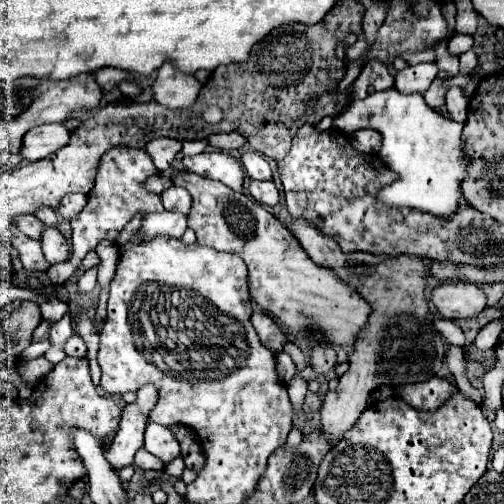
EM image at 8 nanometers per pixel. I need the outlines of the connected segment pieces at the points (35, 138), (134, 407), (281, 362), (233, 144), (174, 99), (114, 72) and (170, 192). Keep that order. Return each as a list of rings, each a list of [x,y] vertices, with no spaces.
[[[45,124],[31,128],[23,138],[21,156],[29,162],[43,160],[45,156],[63,148],[69,140],[69,130],[63,124]]]
[[[147,384],[137,392],[137,402],[125,406],[121,428],[113,438],[109,450],[105,450],[105,460],[115,472],[131,466],[135,452],[143,448],[143,432],[147,426],[149,410],[155,406],[155,400],[155,388],[153,384]]]
[[[281,352],[281,354],[277,354],[277,374],[279,374],[279,378],[281,378],[281,382],[283,384],[289,384],[289,380],[295,376],[295,364],[293,364],[293,360],[289,358],[289,354],[285,354],[285,352]]]
[[[231,132],[231,134],[213,134],[213,136],[207,138],[207,142],[209,142],[209,146],[219,148],[219,150],[237,150],[237,148],[241,148],[247,140],[245,140],[241,134]]]
[[[165,62],[153,84],[153,98],[167,108],[187,108],[197,100],[199,90],[201,82],[195,76],[177,70],[171,62]]]
[[[103,68],[103,70],[95,72],[95,80],[97,80],[97,84],[101,86],[103,92],[113,90],[113,86],[117,86],[125,76],[127,76],[127,72],[117,70],[117,68]]]
[[[171,186],[171,188],[167,188],[163,194],[161,194],[161,198],[163,198],[163,208],[165,210],[173,210],[173,212],[181,212],[181,214],[189,214],[189,210],[191,210],[191,194],[185,190],[185,188],[181,188],[181,186]]]

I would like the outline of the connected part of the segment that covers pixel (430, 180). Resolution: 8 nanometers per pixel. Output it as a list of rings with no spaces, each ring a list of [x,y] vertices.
[[[389,88],[383,92],[373,92],[365,100],[353,100],[351,106],[333,120],[333,128],[346,134],[370,128],[379,130],[379,134],[383,136],[383,148],[381,148],[379,156],[393,172],[399,174],[399,180],[393,182],[391,186],[385,186],[383,190],[379,190],[377,200],[391,204],[391,206],[419,208],[419,210],[431,212],[435,216],[451,216],[455,212],[457,200],[461,198],[459,186],[461,186],[461,180],[467,176],[467,164],[469,164],[465,160],[463,140],[461,140],[463,124],[437,114],[433,108],[429,108],[425,104],[423,94],[401,94],[395,88]]]

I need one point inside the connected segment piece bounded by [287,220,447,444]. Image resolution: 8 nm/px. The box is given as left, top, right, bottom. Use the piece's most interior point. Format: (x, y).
(398, 345)

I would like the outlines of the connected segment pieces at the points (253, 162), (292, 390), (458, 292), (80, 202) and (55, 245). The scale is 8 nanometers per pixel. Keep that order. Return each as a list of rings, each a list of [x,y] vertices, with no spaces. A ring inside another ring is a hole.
[[[259,152],[241,154],[241,162],[243,162],[243,166],[247,170],[247,176],[251,180],[271,180],[273,178],[269,162]]]
[[[299,374],[291,380],[291,384],[287,386],[289,390],[289,398],[291,398],[291,404],[295,408],[301,408],[303,406],[303,398],[305,398],[305,392],[307,392],[307,382],[299,378]]]
[[[447,280],[433,288],[431,302],[441,318],[465,320],[477,316],[485,308],[485,292],[465,280]]]
[[[67,194],[61,198],[61,204],[57,208],[57,212],[65,218],[71,220],[73,216],[77,216],[87,204],[87,196],[85,194]]]
[[[45,228],[43,238],[41,238],[41,246],[43,246],[43,254],[45,254],[47,262],[51,262],[51,264],[65,262],[71,256],[71,244],[55,228]]]

